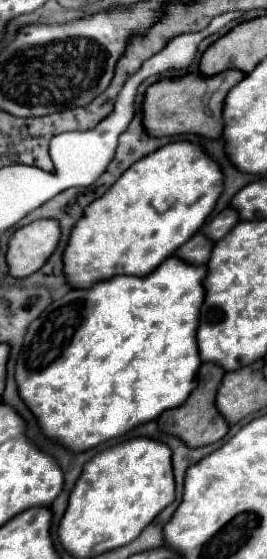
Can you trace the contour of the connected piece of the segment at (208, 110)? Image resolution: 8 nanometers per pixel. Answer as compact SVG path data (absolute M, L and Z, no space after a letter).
M227 70L213 78L205 78L201 74L185 74L181 78L163 78L151 84L145 92L143 100L143 128L149 136L177 136L177 134L197 134L209 140L221 136L223 122L223 100L227 92L243 80L239 70Z

